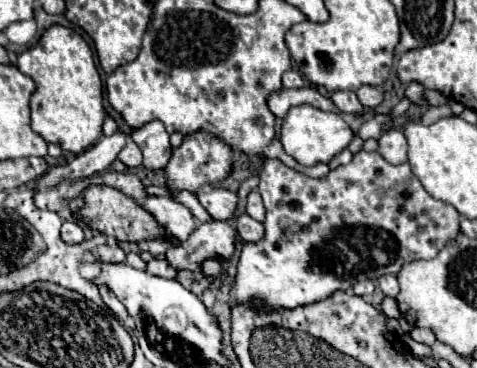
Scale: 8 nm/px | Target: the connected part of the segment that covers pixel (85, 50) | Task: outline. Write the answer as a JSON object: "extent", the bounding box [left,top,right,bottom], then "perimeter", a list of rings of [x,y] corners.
{"extent":[16,24,106,154],"perimeter":[[[54,24],[40,36],[36,46],[18,54],[16,66],[36,82],[36,90],[30,98],[32,130],[46,142],[54,142],[74,154],[94,146],[102,136],[106,112],[102,106],[102,82],[86,40],[72,28]]]}

